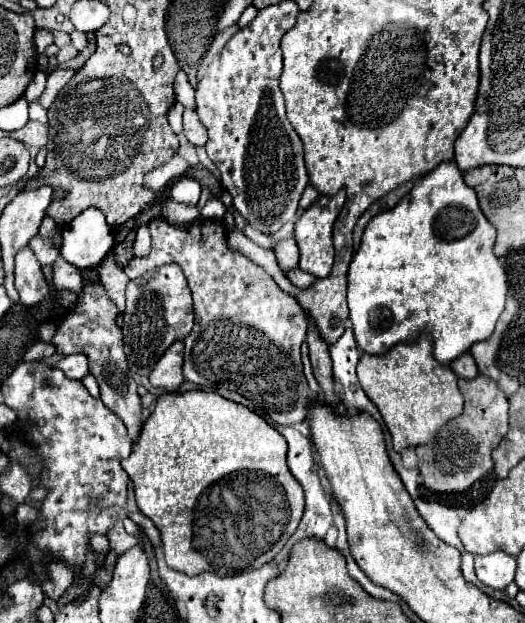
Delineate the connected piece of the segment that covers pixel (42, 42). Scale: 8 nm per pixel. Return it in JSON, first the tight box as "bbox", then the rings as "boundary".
{"bbox":[34,29,54,53],"boundary":[[[38,29],[38,31],[34,33],[34,45],[36,45],[38,53],[44,53],[44,49],[46,49],[48,45],[52,45],[52,43],[54,43],[54,37],[52,37],[50,31]]]}

